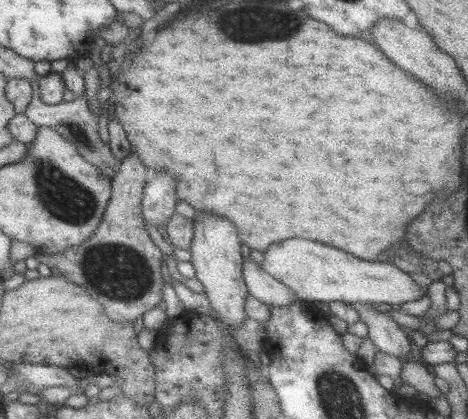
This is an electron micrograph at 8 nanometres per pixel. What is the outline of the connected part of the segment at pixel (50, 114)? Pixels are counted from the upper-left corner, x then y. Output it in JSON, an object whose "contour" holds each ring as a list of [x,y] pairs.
{"contour":[[[35,90],[35,92],[33,92],[31,104],[27,106],[27,110],[25,110],[23,114],[25,114],[25,117],[29,118],[31,122],[35,123],[37,127],[47,126],[59,132],[63,138],[66,138],[77,147],[77,150],[85,160],[88,160],[97,168],[100,168],[102,164],[107,163],[115,172],[118,171],[122,161],[116,159],[111,153],[109,145],[101,141],[99,133],[97,132],[97,126],[99,124],[98,117],[93,115],[91,110],[89,110],[87,99],[75,97],[72,102],[62,101],[60,104],[45,104],[45,102],[41,102],[39,92]]]}

